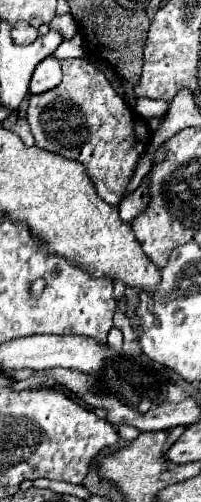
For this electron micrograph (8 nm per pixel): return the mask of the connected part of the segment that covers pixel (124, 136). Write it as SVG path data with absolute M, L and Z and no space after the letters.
M71 58L63 60L61 66L61 84L43 94L33 94L29 100L27 122L35 144L43 150L83 162L99 196L119 206L151 142L149 124L121 100L105 74L89 60Z

